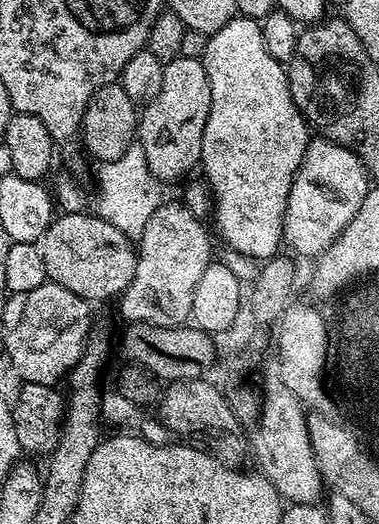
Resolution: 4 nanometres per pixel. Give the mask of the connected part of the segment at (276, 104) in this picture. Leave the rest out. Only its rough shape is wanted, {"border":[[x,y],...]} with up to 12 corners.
{"border":[[258,21],[206,39],[218,234],[282,247],[311,129]]}

